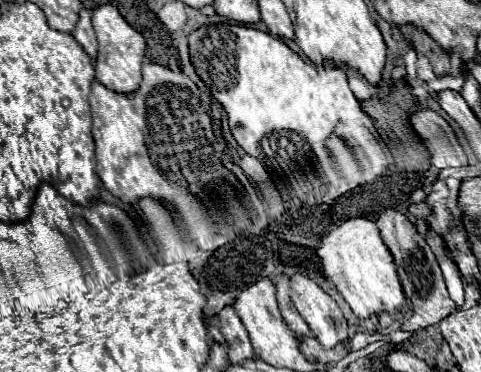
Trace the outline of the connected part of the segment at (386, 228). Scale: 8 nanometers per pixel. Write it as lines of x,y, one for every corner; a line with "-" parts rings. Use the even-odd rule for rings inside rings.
392,208
382,212
380,218
376,220
376,224
380,228
380,234
382,234
386,246
390,248
390,252
394,256
394,262
398,266
398,276
400,276
400,282
404,286
404,292
406,292
406,296
410,298
410,302
414,306
412,318
402,324
402,330
428,328
432,324
438,324
446,316
450,316
456,310
456,304
448,296
444,276
442,276
442,270
440,270
438,262
436,262
434,252
428,248
424,238
416,232
416,226
402,212
392,210

